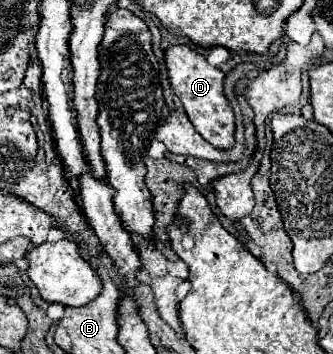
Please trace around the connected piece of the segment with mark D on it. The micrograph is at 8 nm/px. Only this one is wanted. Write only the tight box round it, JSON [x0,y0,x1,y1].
[164,45,234,149]

